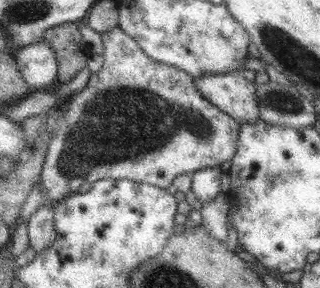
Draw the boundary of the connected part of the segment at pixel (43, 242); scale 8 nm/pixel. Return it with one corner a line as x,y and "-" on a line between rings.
45,203
27,222
29,245
39,252
49,249
55,241
54,205

